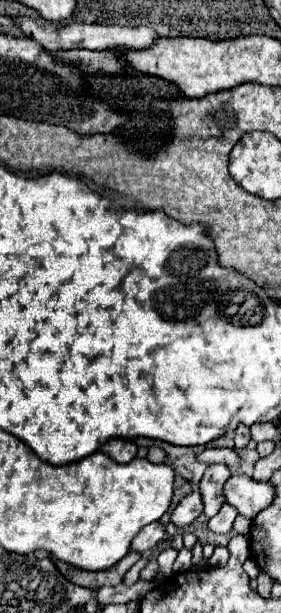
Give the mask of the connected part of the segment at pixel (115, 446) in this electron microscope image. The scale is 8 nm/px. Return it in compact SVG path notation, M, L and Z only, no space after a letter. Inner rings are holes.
M124 438L108 440L108 442L102 446L102 452L108 454L112 460L116 460L116 462L120 462L120 464L130 462L130 460L136 456L136 450L138 450L138 446L134 444L134 440L124 440Z

